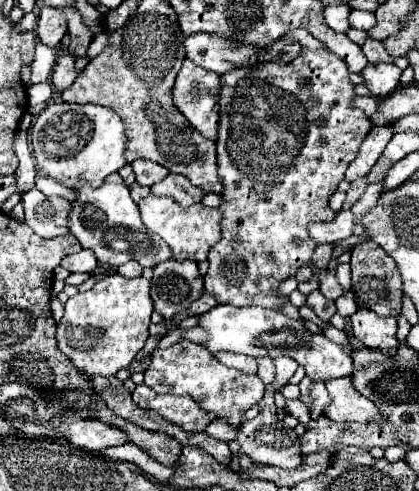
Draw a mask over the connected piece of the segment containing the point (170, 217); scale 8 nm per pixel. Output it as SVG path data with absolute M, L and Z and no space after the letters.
M149 194L139 202L139 210L141 210L141 220L147 226L147 230L155 232L169 244L169 248L173 252L173 260L177 260L177 262L205 260L211 244L215 244L219 240L219 220L221 220L219 208L207 208L203 204L193 204L189 208L181 208L167 196Z

